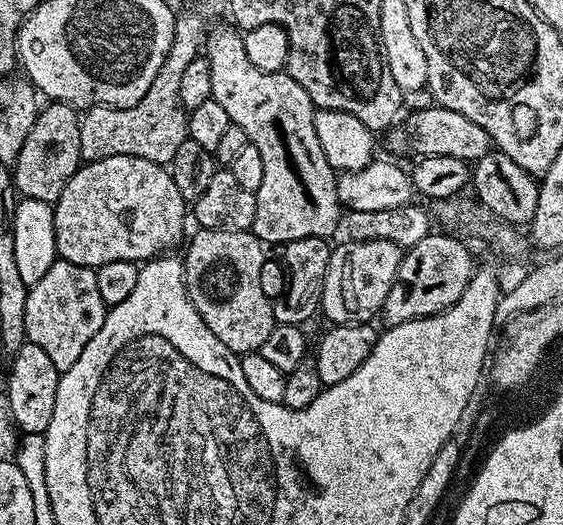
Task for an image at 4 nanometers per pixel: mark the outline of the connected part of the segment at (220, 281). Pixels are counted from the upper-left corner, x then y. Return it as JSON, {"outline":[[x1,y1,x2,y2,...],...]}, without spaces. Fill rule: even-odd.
{"outline":[[250,231,195,232,186,247,186,256,180,259,186,296,194,305,193,311,204,321,207,331,220,337,225,350,257,352,276,326,274,304,262,288,263,244]]}

